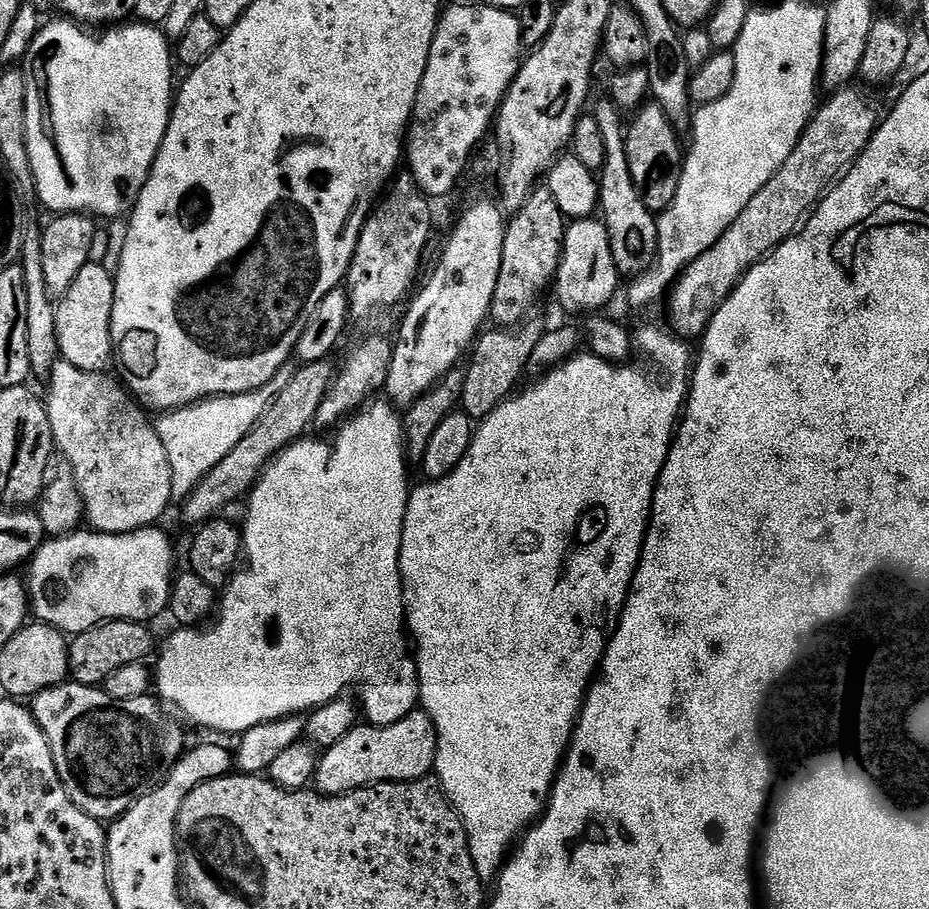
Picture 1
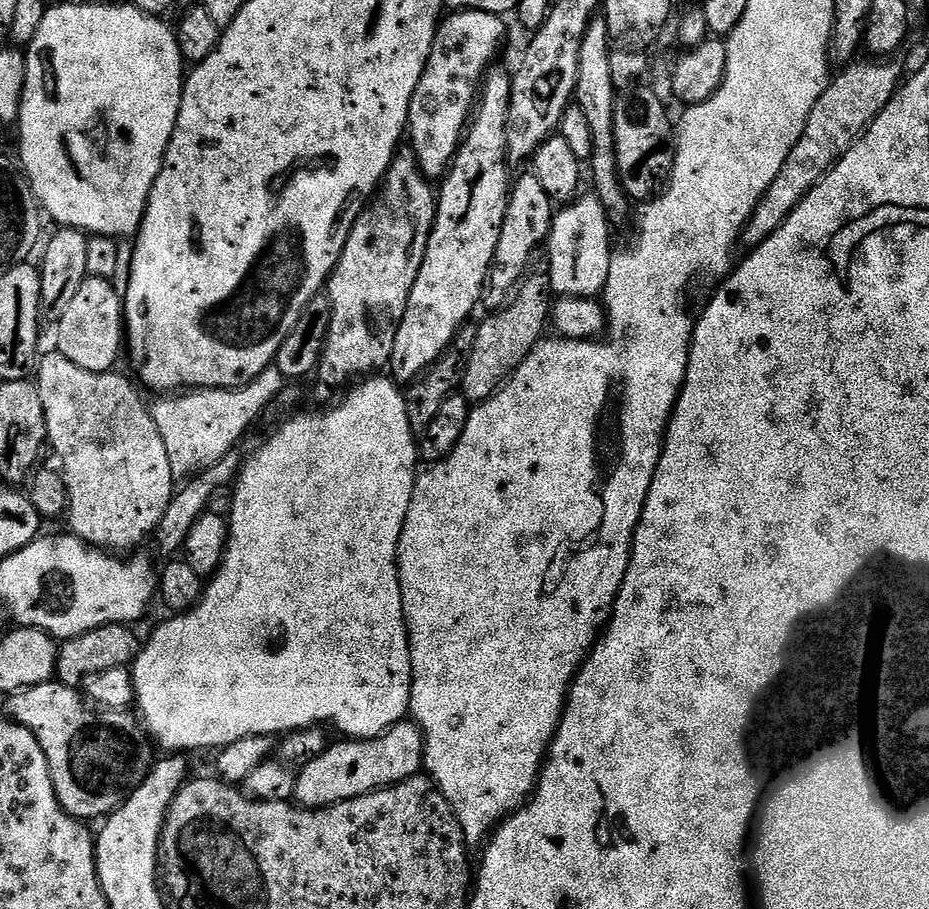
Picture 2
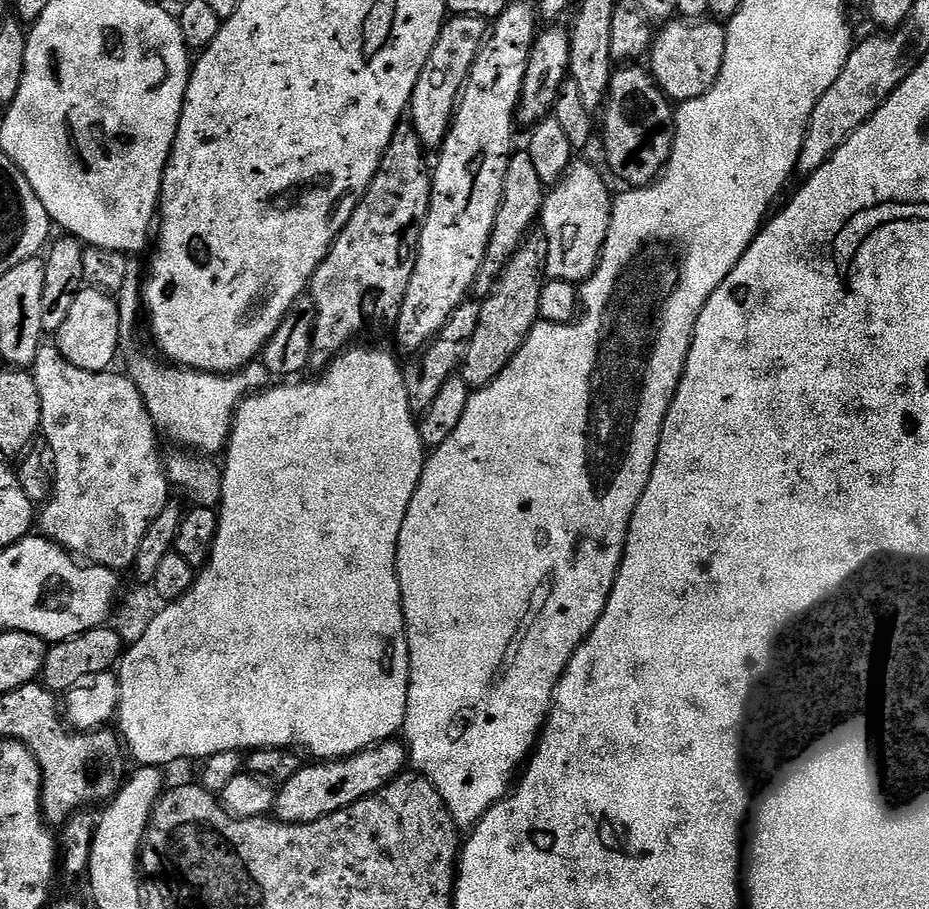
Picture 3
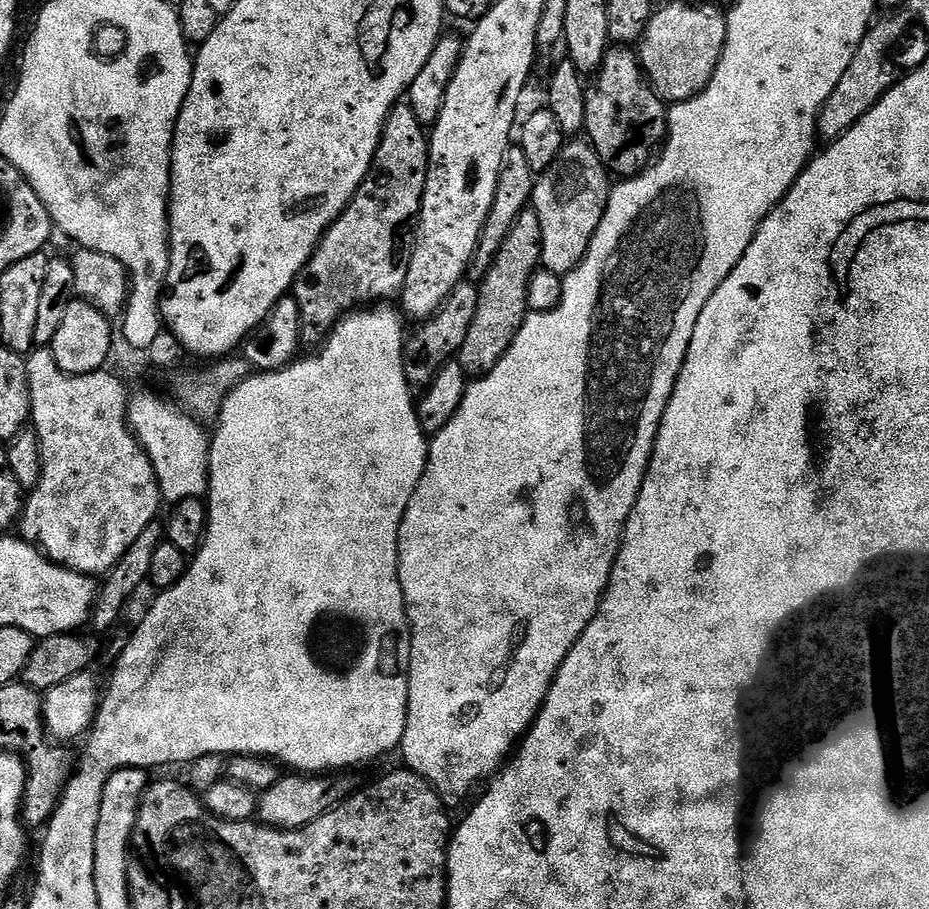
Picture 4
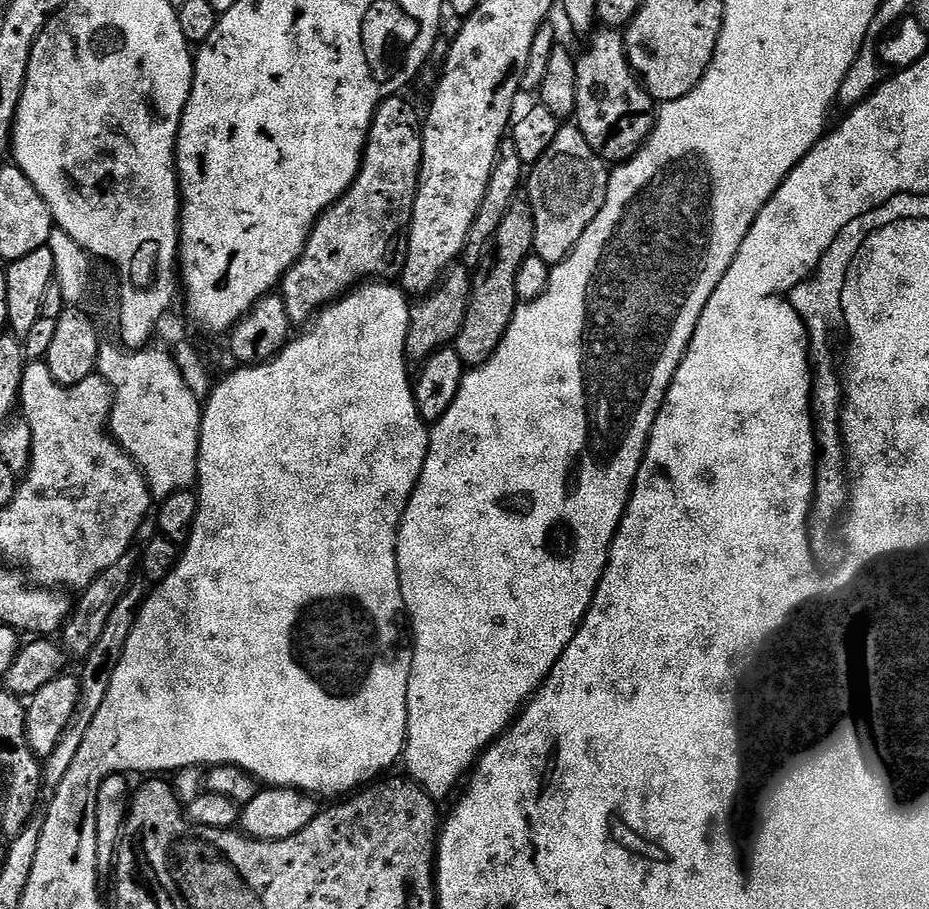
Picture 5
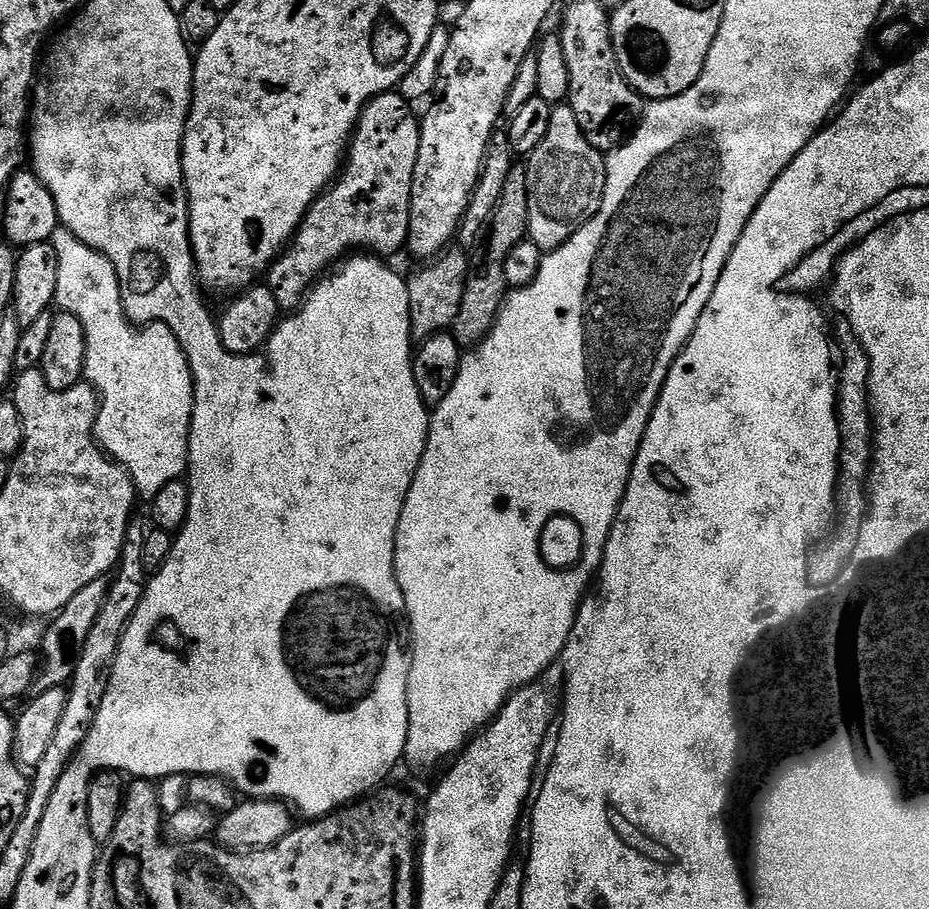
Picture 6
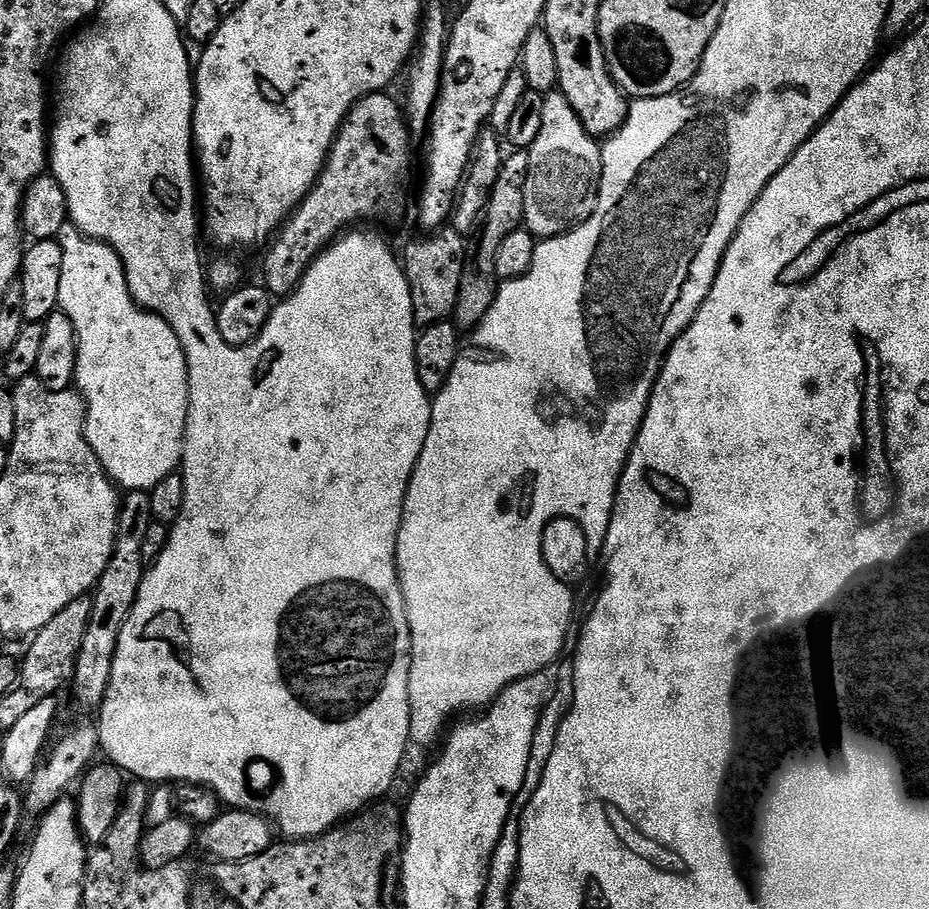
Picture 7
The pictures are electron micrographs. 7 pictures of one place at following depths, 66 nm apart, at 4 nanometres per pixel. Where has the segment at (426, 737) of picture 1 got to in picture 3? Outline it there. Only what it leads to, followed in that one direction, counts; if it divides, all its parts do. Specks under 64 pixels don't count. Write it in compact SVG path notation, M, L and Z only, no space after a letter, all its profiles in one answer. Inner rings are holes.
M393 738L375 748L355 752L353 756L319 763L305 763L293 777L279 785L274 812L285 823L309 824L319 816L329 816L354 802L365 800L386 787L391 780L397 779L405 771L409 758L407 747L399 739Z

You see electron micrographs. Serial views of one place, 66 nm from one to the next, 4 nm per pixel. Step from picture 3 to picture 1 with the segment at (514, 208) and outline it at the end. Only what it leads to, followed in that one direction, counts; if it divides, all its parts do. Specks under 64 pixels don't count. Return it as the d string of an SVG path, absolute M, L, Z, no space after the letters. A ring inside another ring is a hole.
M537 186L526 198L522 210L507 221L502 246L502 266L494 286L491 319L500 326L515 326L529 315L536 299L553 287L564 249L566 218L546 186Z

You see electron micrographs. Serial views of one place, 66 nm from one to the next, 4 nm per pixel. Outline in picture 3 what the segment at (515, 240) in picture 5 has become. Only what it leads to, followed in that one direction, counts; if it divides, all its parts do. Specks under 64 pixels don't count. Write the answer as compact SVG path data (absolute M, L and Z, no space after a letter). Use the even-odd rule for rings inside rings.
M529 234L514 258L510 258L508 265L495 277L492 293L480 304L478 330L474 330L470 350L466 350L462 375L469 389L484 388L494 382L494 378L506 370L514 354L518 354L530 330L541 319L539 296L546 283L544 259L547 253L548 244L543 235Z

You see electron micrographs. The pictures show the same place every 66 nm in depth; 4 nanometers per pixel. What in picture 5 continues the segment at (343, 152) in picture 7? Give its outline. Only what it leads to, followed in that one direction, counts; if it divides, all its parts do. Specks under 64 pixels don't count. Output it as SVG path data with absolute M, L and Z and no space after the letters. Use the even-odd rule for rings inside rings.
M397 94L380 103L368 131L360 173L342 199L331 204L318 218L299 260L290 266L290 270L286 270L280 280L278 294L284 299L286 314L292 319L293 325L307 325L329 304L335 304L341 296L347 296L353 288L365 282L377 278L396 278L403 273L408 253L408 228L412 224L414 198L420 181L424 137L421 113L416 113L415 106L404 98Z

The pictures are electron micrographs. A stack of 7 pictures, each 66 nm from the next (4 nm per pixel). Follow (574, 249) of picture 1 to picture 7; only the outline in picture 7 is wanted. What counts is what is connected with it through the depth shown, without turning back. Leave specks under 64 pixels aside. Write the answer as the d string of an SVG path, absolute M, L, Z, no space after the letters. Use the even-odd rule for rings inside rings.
M558 90L544 96L542 130L527 149L530 170L524 187L524 224L536 238L565 236L594 214L600 189L601 145L578 122L574 106Z

